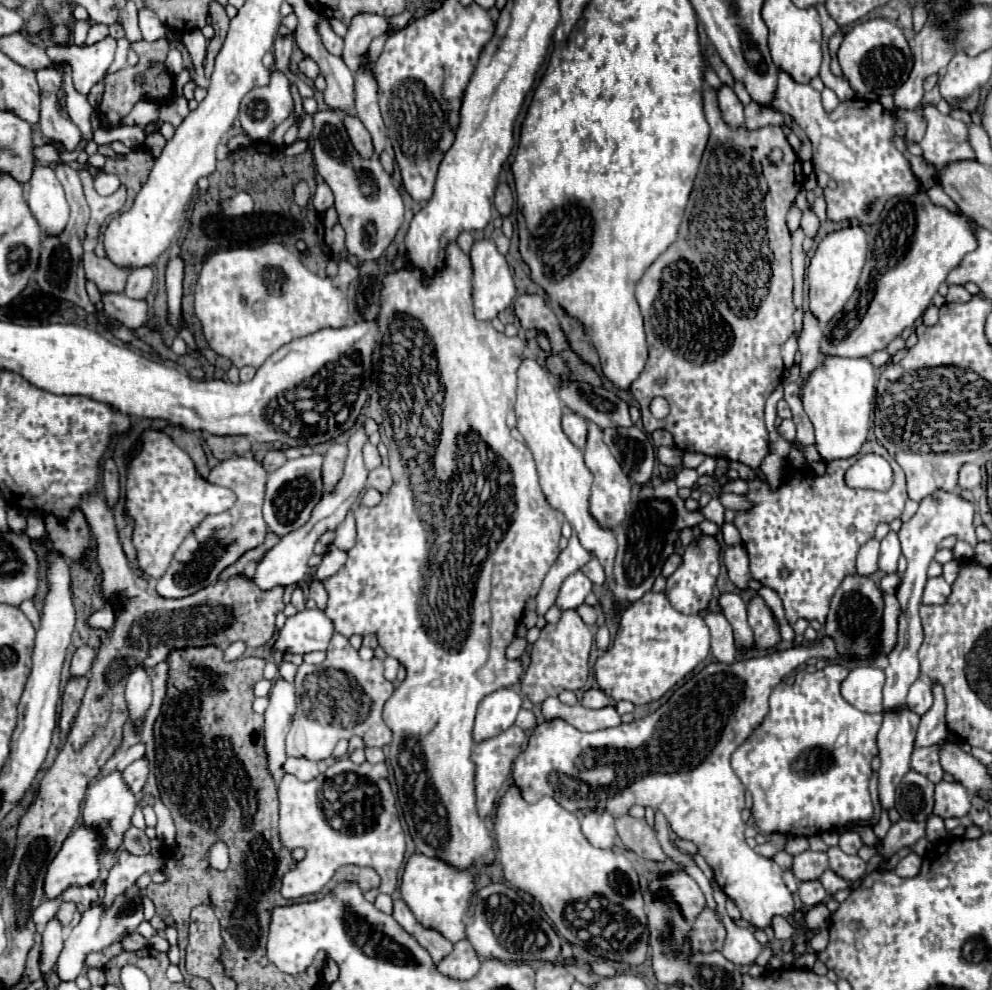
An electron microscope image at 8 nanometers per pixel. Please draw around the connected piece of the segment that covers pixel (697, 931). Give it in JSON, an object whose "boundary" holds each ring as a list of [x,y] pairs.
{"boundary":[[[705,907],[703,913],[695,919],[689,939],[695,951],[703,951],[703,953],[721,951],[723,941],[725,941],[725,927],[723,927],[721,917],[713,913],[709,907]]]}

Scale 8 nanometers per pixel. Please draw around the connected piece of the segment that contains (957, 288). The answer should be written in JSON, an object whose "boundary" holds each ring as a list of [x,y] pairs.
{"boundary":[[[953,285],[953,287],[949,287],[949,293],[947,293],[947,301],[955,301],[955,303],[965,303],[965,301],[969,301],[973,295],[969,293],[969,291],[965,291],[965,287],[961,287],[961,285]]]}

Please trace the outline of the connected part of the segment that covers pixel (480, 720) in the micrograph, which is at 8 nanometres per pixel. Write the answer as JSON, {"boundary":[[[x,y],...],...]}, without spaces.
{"boundary":[[[511,687],[497,689],[495,693],[487,695],[477,707],[473,729],[475,743],[495,737],[497,733],[509,729],[515,723],[519,709],[521,709],[521,695]]]}

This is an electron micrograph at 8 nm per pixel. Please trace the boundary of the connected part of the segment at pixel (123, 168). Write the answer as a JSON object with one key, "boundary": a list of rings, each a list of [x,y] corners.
{"boundary":[[[135,149],[121,159],[107,159],[103,171],[121,177],[121,183],[127,187],[127,203],[133,203],[135,195],[141,191],[153,169],[153,161],[155,157],[149,149]]]}

